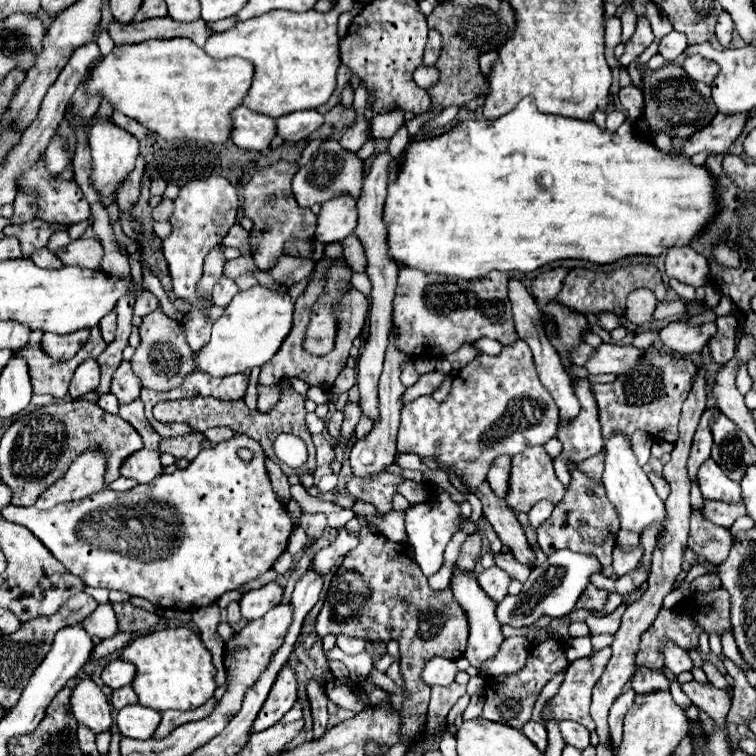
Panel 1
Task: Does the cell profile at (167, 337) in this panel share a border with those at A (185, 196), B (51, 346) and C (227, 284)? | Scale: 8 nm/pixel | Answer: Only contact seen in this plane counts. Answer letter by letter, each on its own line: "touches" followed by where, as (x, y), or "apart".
A: touches (185, 339)
B: apart
C: apart

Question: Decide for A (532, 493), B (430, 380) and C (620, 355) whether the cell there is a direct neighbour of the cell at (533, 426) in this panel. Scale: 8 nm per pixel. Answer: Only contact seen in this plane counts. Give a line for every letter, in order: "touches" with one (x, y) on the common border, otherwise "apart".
A: touches (526, 448)
B: touches (417, 398)
C: apart

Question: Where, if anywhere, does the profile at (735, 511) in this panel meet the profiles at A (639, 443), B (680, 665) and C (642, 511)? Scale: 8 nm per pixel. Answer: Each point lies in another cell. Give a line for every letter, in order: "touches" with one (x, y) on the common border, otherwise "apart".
A: apart
B: apart
C: apart

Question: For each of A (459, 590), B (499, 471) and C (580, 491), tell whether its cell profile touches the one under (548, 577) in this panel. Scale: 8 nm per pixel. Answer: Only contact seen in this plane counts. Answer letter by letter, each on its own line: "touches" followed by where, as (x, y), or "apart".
A: touches (495, 615)
B: apart
C: touches (579, 552)

